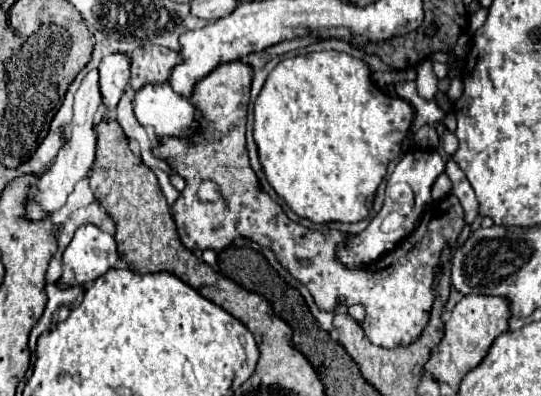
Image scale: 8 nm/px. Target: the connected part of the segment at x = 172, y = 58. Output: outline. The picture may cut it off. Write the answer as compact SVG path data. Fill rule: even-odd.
M149 45L131 53L131 87L137 91L145 83L167 83L175 65L181 63L181 55L167 47Z

